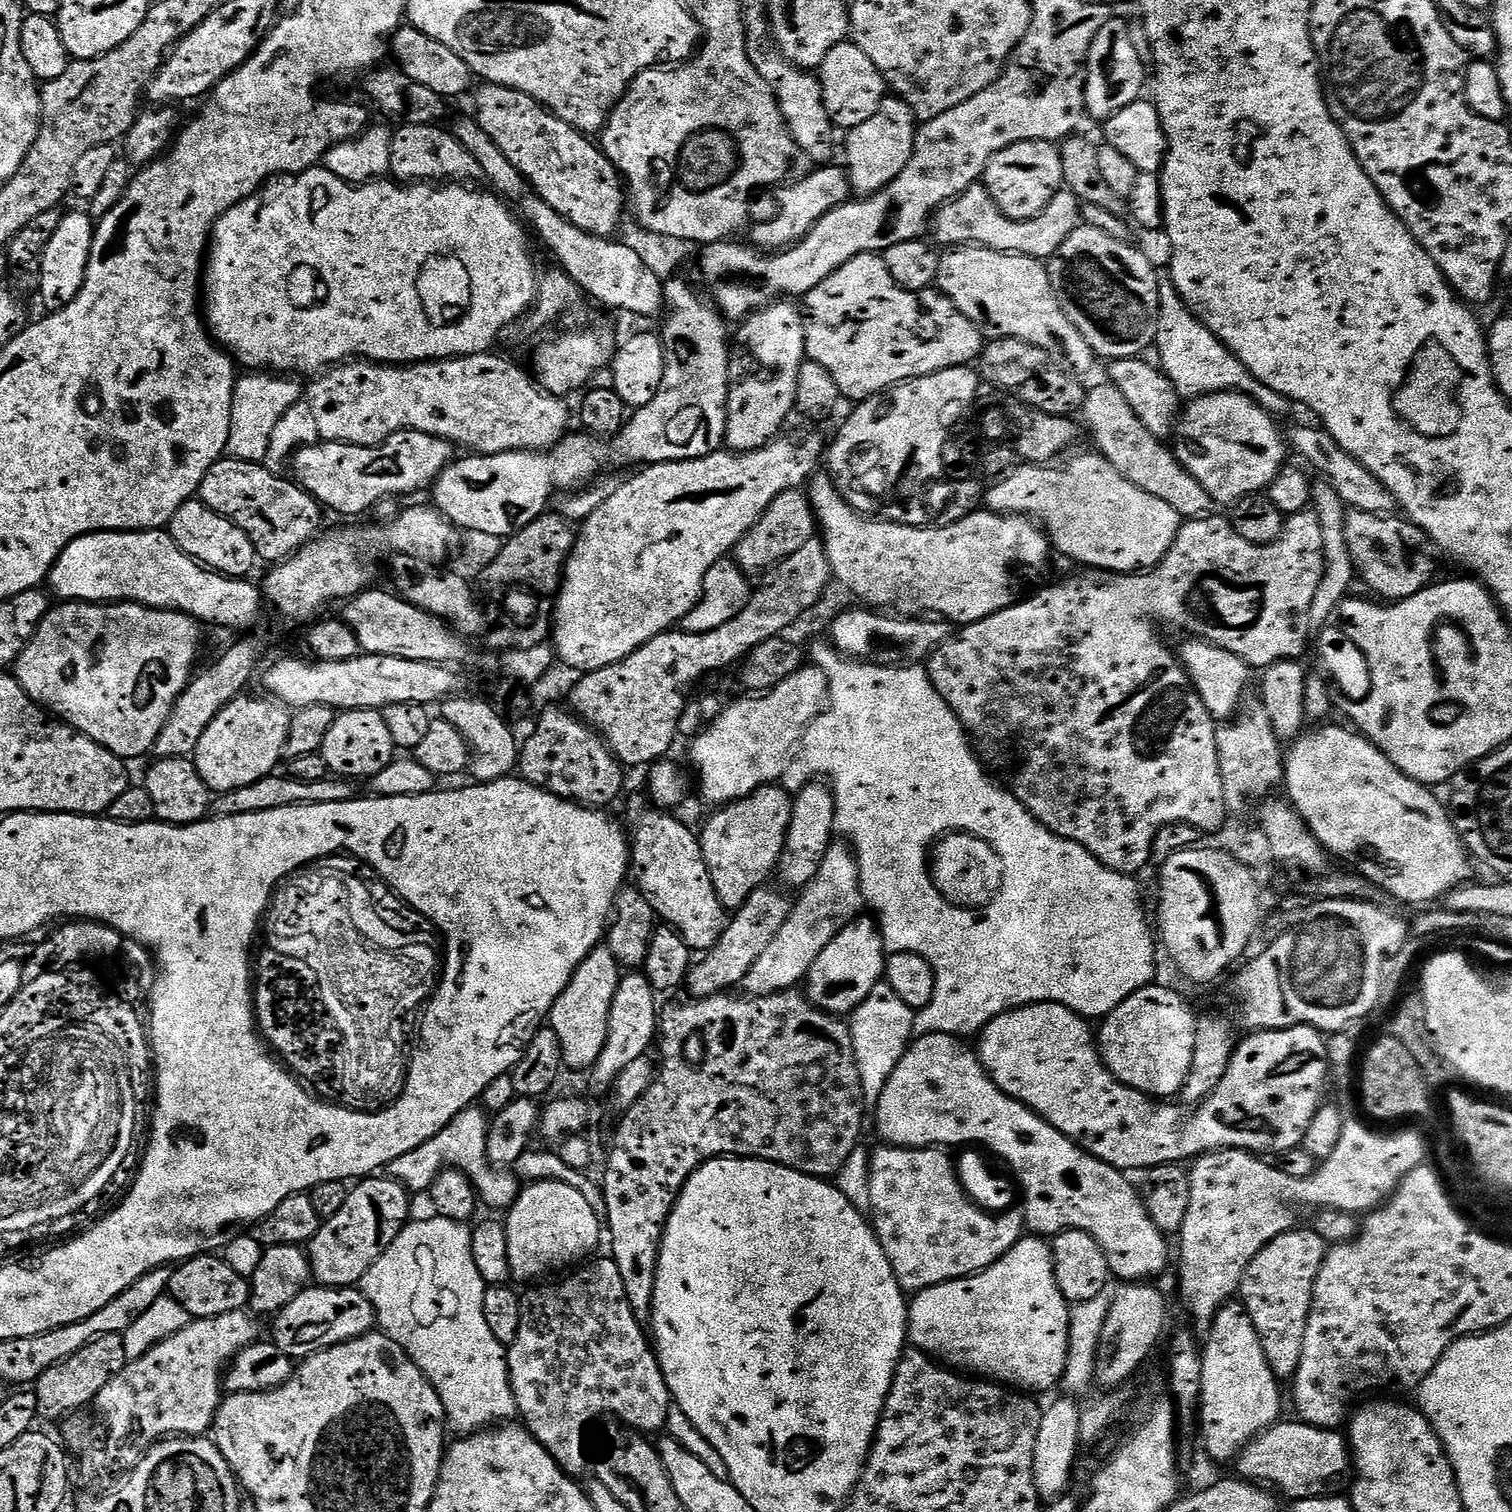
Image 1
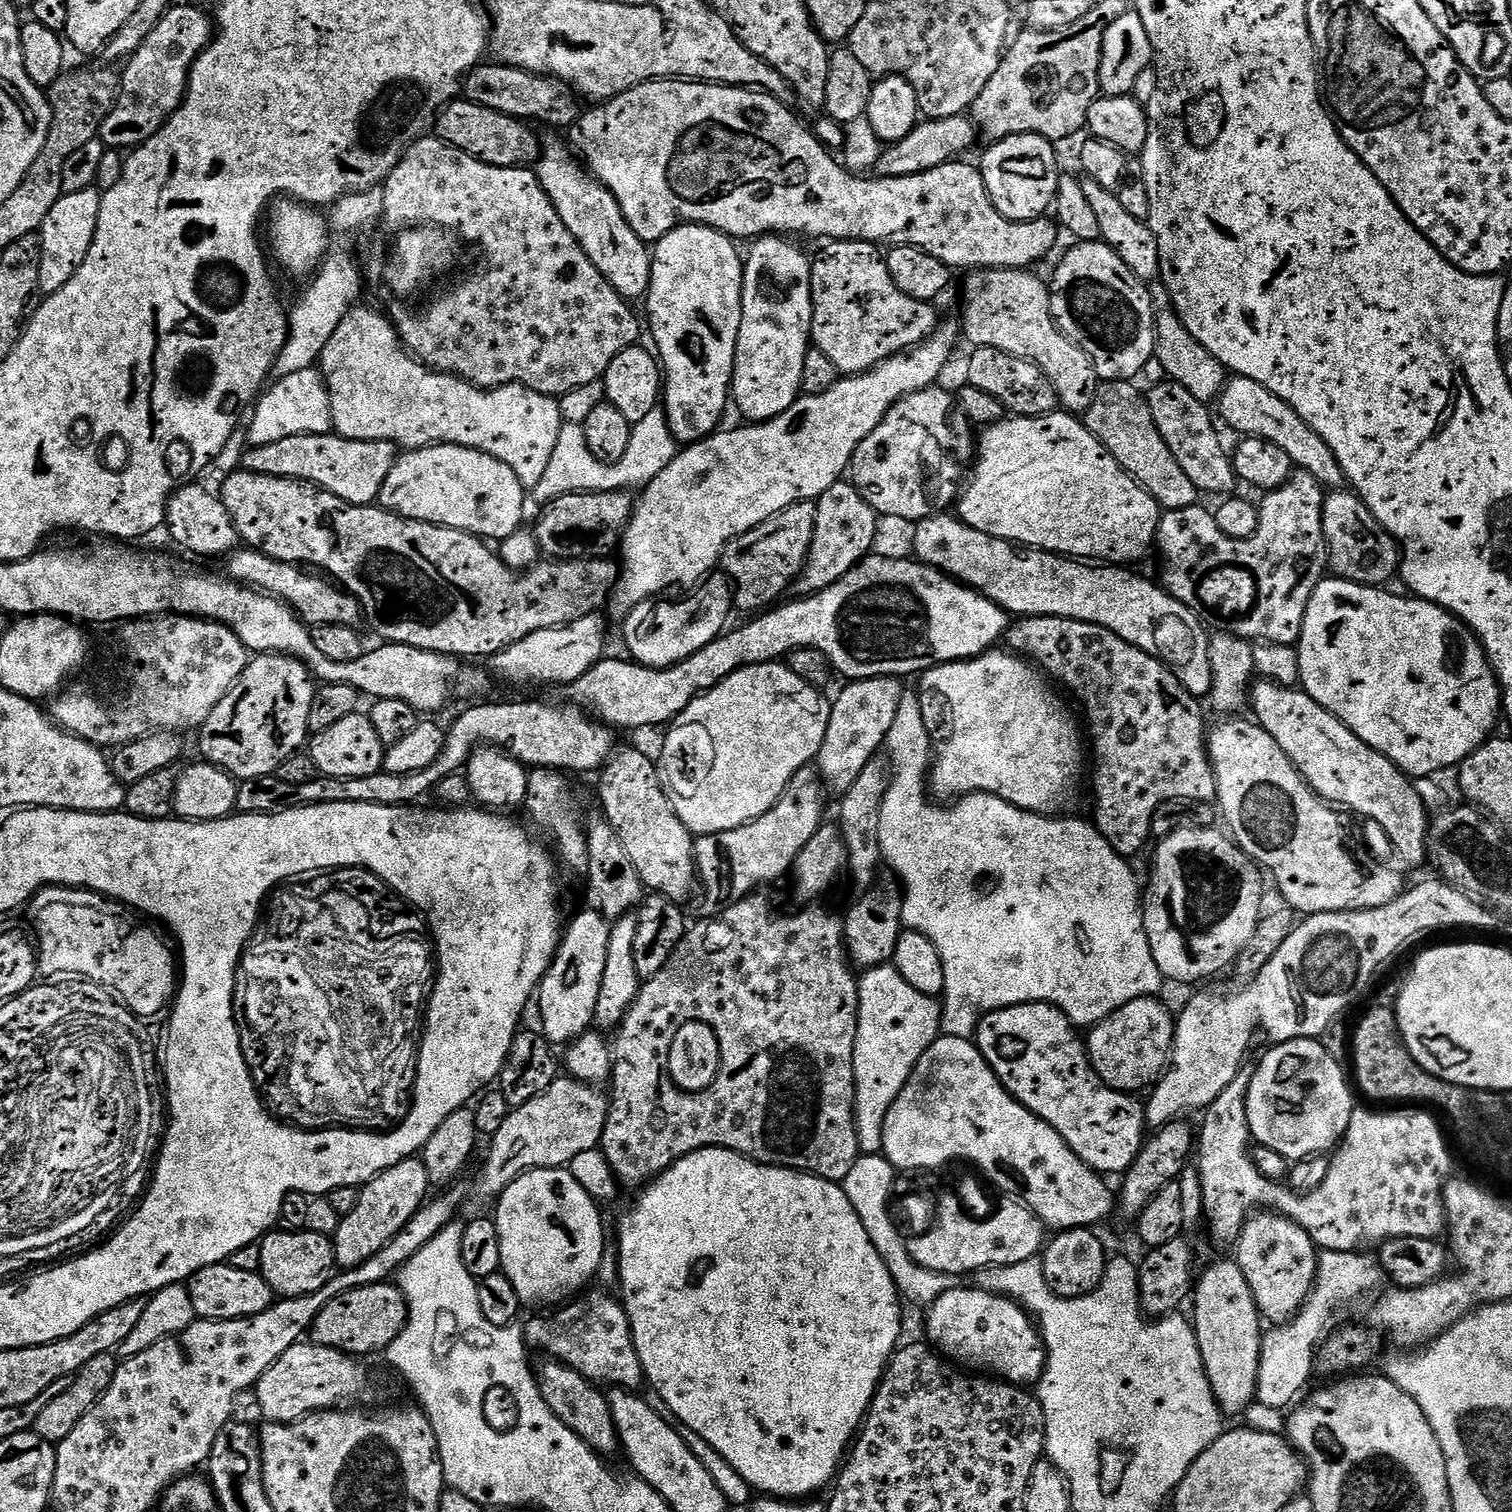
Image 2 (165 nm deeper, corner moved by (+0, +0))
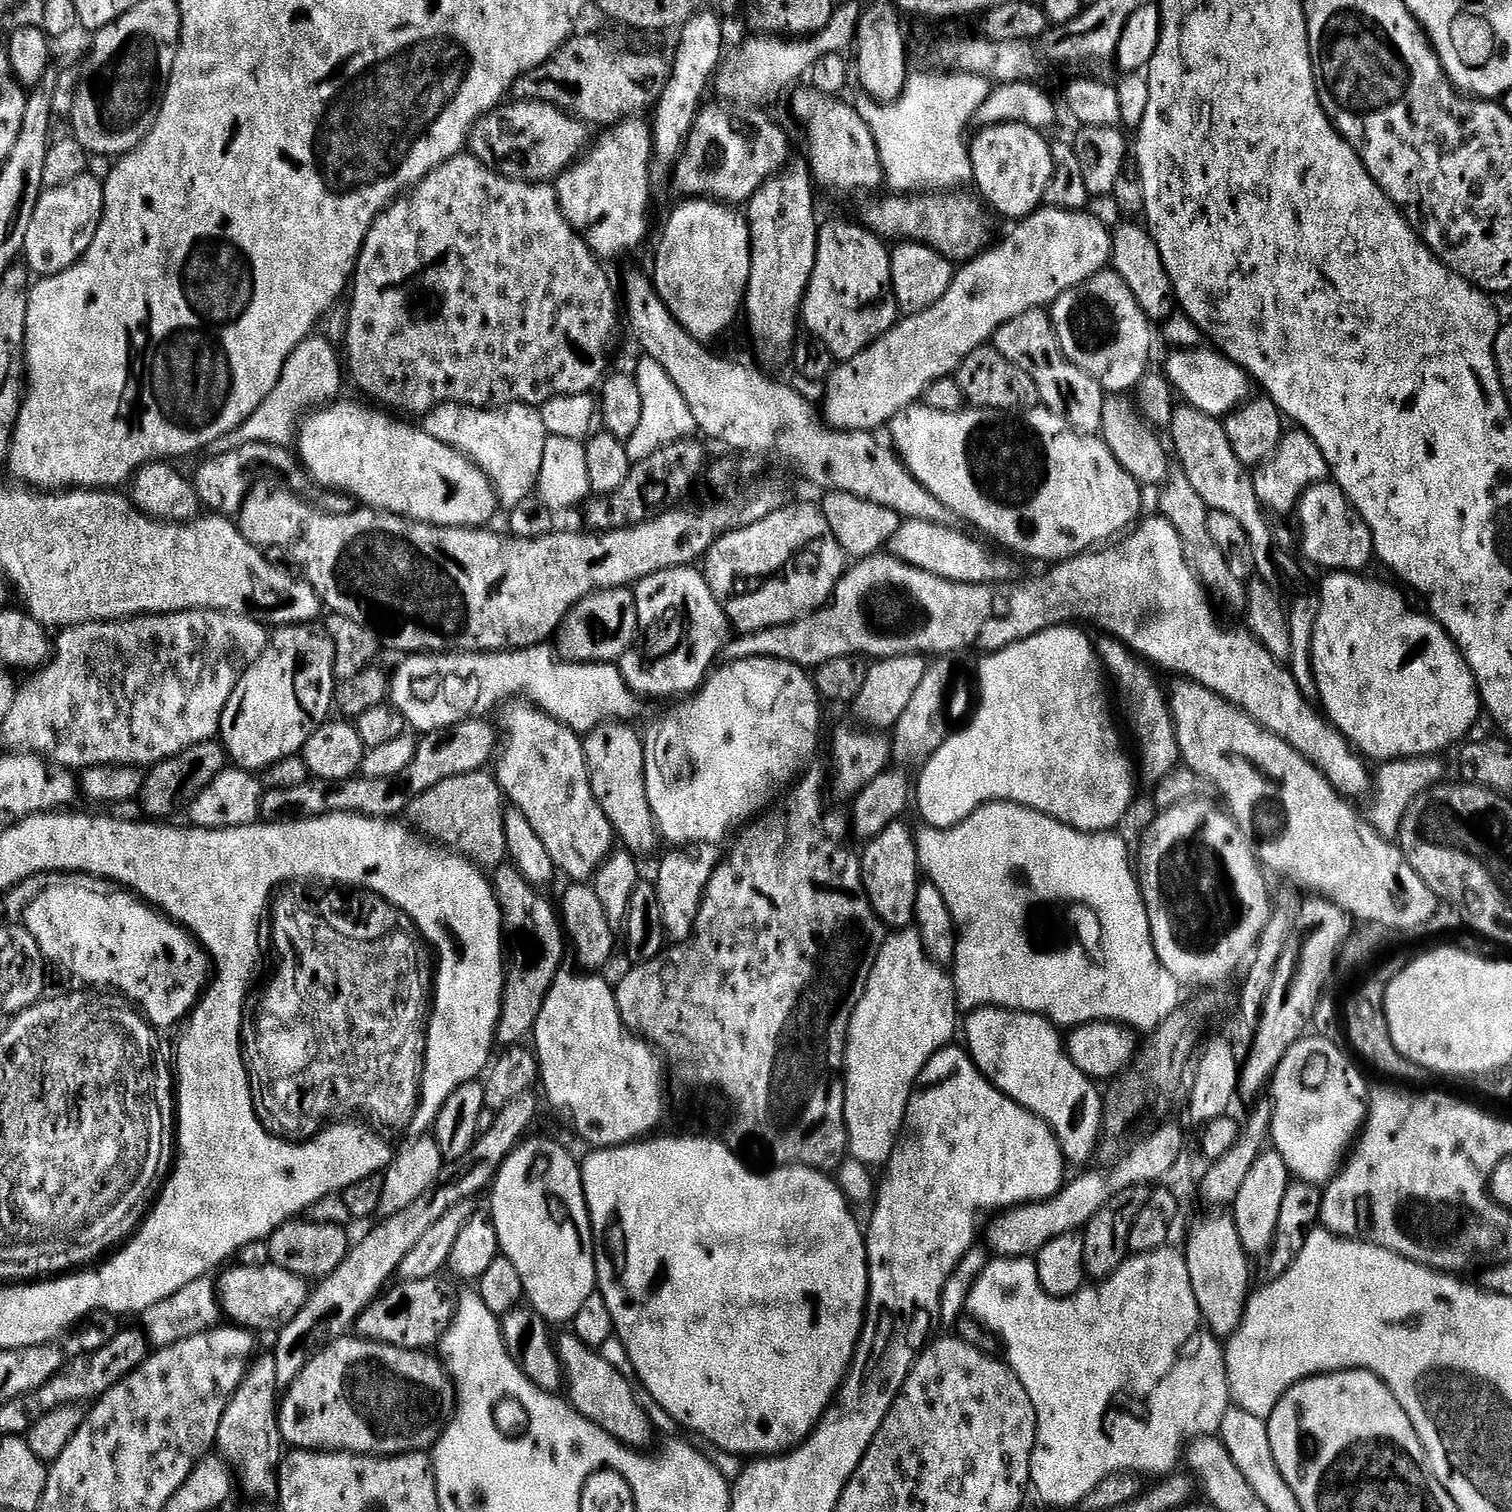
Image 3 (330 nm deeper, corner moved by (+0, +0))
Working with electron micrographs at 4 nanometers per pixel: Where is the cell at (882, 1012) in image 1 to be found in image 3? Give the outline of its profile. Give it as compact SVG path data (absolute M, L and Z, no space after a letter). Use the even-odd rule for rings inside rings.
M896 930L880 945L866 990L852 1012L848 1045L844 1048L844 1113L848 1131L848 1156L867 1166L887 1165L896 1149L896 1139L904 1126L906 1106L926 1062L935 1052L949 1047L958 1036L956 986L941 965L926 954L915 930Z

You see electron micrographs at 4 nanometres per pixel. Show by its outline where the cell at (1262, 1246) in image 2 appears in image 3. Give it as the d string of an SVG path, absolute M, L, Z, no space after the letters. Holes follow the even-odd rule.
M1266 1150L1258 1162L1250 1166L1250 1174L1246 1174L1242 1190L1238 1190L1238 1198L1230 1205L1230 1215L1236 1223L1238 1238L1242 1238L1242 1246L1249 1257L1263 1257L1272 1249L1274 1234L1278 1230L1278 1209L1282 1207L1282 1197L1286 1194L1289 1182L1286 1162L1282 1162L1282 1154L1274 1150Z

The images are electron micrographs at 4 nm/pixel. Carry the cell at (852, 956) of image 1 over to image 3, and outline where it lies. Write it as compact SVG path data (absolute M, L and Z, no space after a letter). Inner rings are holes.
M904 822L891 824L886 826L886 830L882 830L882 834L867 841L863 848L860 869L866 886L866 894L878 918L889 929L911 929L916 918L914 902L922 883L913 829L908 829Z

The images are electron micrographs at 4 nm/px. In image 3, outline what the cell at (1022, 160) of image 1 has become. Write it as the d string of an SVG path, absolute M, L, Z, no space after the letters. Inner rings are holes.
M999 124L993 128L981 128L977 136L970 140L972 153L972 179L975 187L980 187L979 195L986 201L987 207L1009 216L1012 222L1019 222L1032 215L1037 208L1044 204L1044 195L1050 186L1050 178L1054 170L1052 161L1052 144L1047 140L1043 131L1022 126L1021 124Z

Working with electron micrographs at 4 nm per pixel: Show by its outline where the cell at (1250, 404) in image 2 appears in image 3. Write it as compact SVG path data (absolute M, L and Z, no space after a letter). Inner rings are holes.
M1207 347L1177 348L1169 351L1168 361L1165 362L1162 372L1171 384L1173 393L1183 403L1202 410L1202 414L1223 418L1249 399L1250 377L1223 352Z

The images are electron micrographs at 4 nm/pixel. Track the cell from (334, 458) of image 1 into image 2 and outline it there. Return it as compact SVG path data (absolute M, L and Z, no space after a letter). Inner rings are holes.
M335 434L295 436L282 438L282 442L270 442L270 446L249 447L242 457L242 468L243 471L257 472L263 476L284 476L287 480L303 480L305 484L314 484L317 488L342 498L348 504L372 506L379 501L380 487L395 466L397 455L397 445L385 440L347 440Z

